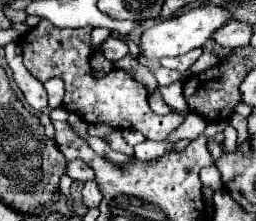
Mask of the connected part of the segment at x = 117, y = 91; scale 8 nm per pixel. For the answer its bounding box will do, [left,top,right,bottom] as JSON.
[19,19,183,141]

